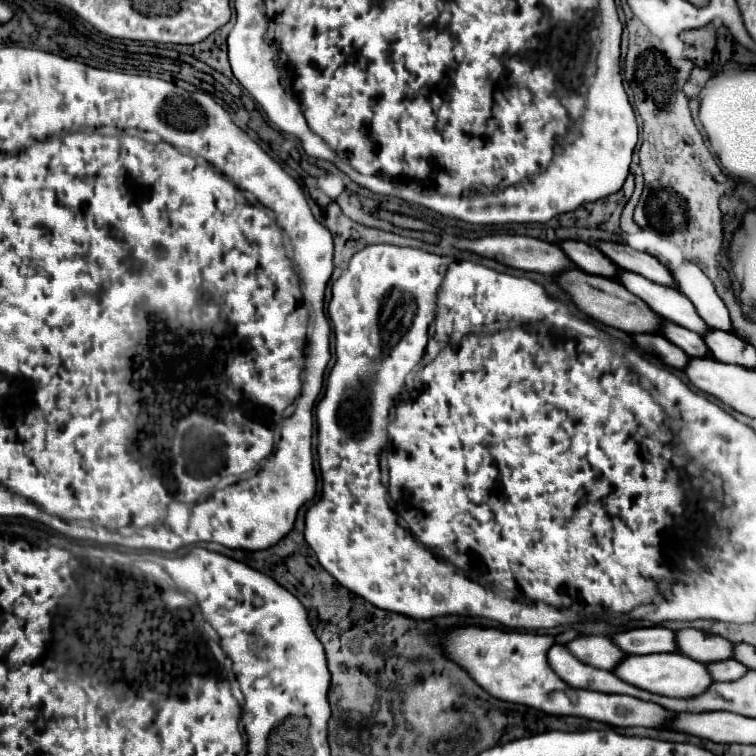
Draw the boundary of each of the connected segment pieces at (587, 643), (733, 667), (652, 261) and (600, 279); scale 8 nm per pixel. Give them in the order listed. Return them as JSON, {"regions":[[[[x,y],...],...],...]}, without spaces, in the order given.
{"regions":[[[[602,636],[576,638],[568,644],[568,648],[578,660],[608,672],[612,672],[616,664],[620,664],[620,660],[626,656],[626,652],[622,652],[610,638],[602,638]]],[[[738,660],[714,662],[714,664],[708,664],[708,670],[714,676],[714,680],[738,680],[738,676],[742,676],[742,672],[748,672],[748,668],[744,664],[740,664]]],[[[600,242],[598,248],[612,260],[616,262],[622,270],[630,270],[636,272],[656,284],[662,286],[670,286],[676,288],[676,280],[672,276],[672,272],[654,256],[646,254],[646,252],[638,252],[632,250],[626,244],[616,244],[616,242]]],[[[578,268],[564,272],[556,280],[562,288],[566,288],[566,292],[570,292],[574,304],[582,312],[586,312],[590,318],[594,318],[606,326],[614,326],[628,334],[660,334],[660,330],[662,330],[664,320],[656,312],[652,312],[644,300],[640,300],[638,296],[628,292],[618,280],[612,280],[606,276],[594,276],[594,274],[582,272]]]]}

